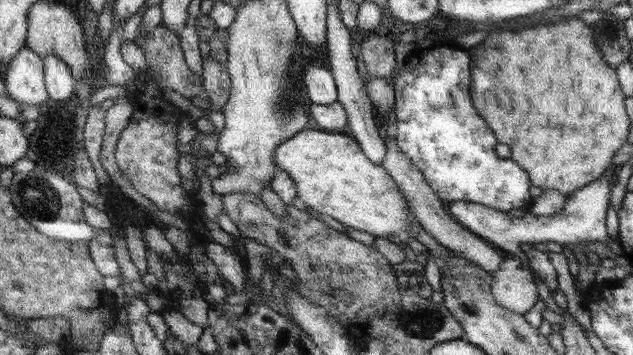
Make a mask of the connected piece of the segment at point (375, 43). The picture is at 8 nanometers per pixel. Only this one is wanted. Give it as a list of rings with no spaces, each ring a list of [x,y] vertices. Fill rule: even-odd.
[[[367,35],[360,45],[362,61],[369,75],[391,77],[396,67],[395,42],[386,36]]]

